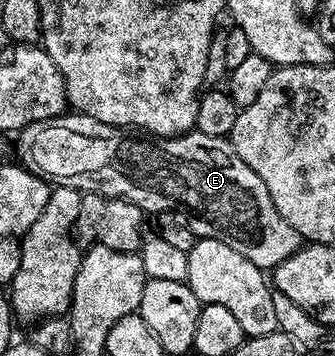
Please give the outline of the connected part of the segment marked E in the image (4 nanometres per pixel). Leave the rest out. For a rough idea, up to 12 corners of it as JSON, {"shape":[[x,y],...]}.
{"shape":[[67,111],[17,134],[22,168],[178,209],[272,271],[304,239],[229,139]]}

